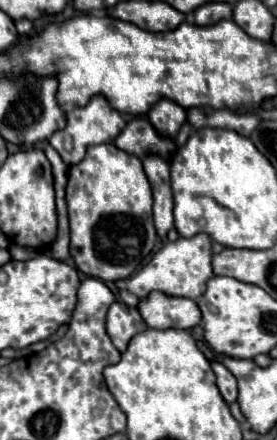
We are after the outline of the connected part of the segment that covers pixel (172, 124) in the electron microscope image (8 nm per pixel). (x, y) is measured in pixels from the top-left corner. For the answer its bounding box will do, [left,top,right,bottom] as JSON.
[147,100,187,140]

